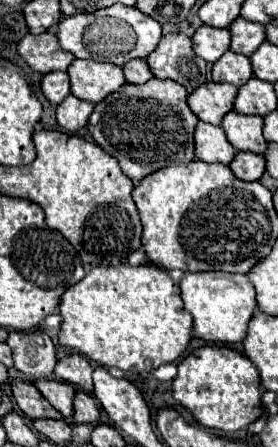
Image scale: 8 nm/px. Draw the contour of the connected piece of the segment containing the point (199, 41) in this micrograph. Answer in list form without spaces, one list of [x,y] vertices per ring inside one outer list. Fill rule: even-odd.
[[[201,26],[195,30],[193,38],[193,50],[197,56],[201,56],[207,62],[217,62],[223,52],[229,50],[229,30],[221,30],[221,28],[213,28],[213,26]]]

